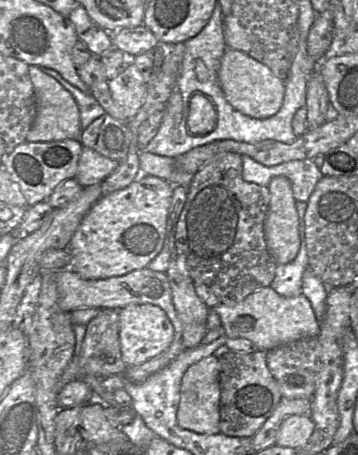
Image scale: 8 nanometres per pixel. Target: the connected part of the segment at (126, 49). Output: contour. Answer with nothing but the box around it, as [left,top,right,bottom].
[111,24,158,58]

